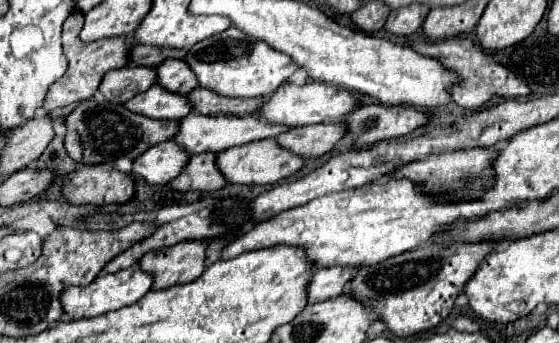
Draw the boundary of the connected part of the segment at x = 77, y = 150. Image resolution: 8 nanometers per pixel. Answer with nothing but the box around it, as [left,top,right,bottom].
[66,93,178,163]

